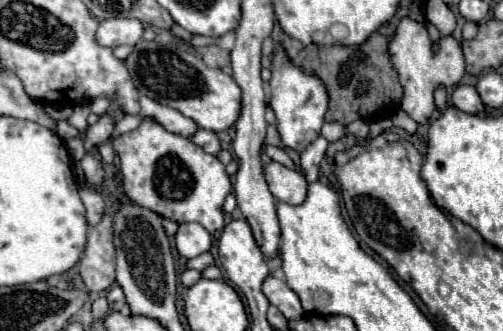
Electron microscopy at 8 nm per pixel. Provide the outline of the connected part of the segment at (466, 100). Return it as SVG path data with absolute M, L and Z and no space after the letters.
M457 85L451 93L451 103L457 109L461 109L465 113L471 113L471 115L483 113L483 103L481 103L475 87L471 87L471 85Z

